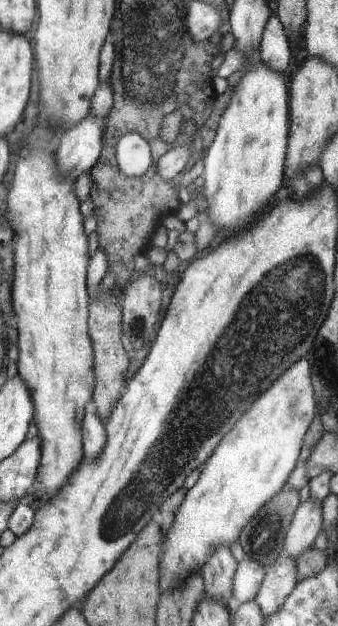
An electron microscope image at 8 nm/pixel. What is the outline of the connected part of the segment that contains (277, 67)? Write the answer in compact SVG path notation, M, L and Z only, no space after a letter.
M270 16L264 26L258 58L265 66L280 75L283 75L291 64L291 46L288 40L281 21L277 16Z

